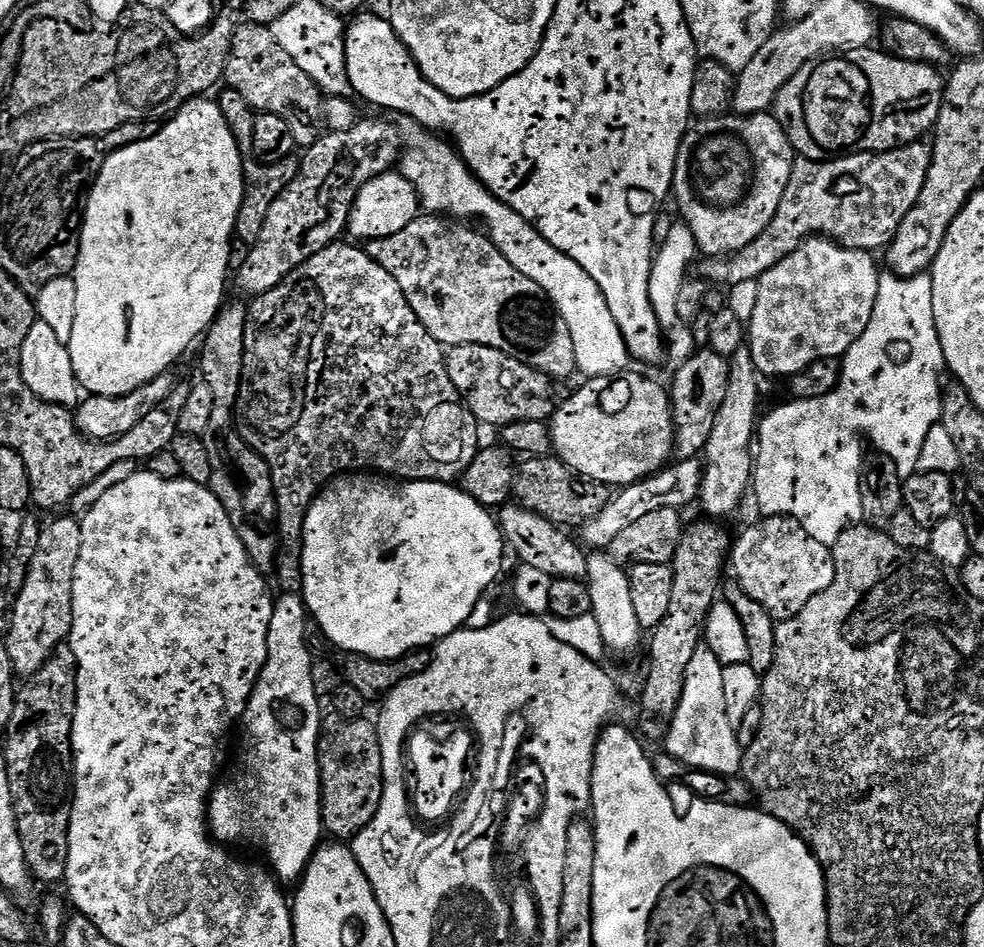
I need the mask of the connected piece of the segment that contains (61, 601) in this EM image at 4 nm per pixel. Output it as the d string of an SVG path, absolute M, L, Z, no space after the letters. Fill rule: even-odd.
M66 514L53 524L45 523L40 533L38 554L26 574L22 590L14 598L12 625L6 639L10 650L12 671L17 677L33 676L54 654L56 648L67 641L72 632L72 595L74 570L82 550L80 520Z

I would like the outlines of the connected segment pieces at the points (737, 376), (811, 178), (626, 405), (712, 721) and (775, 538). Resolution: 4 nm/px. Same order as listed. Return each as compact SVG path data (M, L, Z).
M743 346L730 358L726 398L722 404L722 410L718 412L718 418L714 418L714 430L710 434L708 444L702 453L702 458L705 462L703 465L704 481L700 487L699 503L701 505L704 504L705 510L712 515L709 517L720 518L716 516L730 515L739 506L740 499L747 492L749 495L750 485L754 480L754 437L758 432L758 417L761 415L760 383L762 383L762 380L754 366L752 352L746 346Z
M924 142L906 144L892 152L845 154L834 160L797 159L770 226L741 252L705 259L703 279L712 286L759 281L766 270L774 270L782 258L794 254L800 244L814 236L835 240L843 248L873 254L879 253L879 248L887 249L902 220L918 202L931 161L932 149Z
M633 370L619 376L593 376L550 417L552 450L577 476L596 484L623 486L654 476L673 459L676 426L672 422L672 401L669 393L648 376L639 376Z
M701 646L694 654L694 658L690 658L682 702L678 704L678 710L671 718L668 734L662 741L662 748L688 768L697 768L727 778L739 773L742 749L736 737L737 725L732 724L726 714L723 669L724 665L720 659L707 646Z
M769 516L752 524L740 537L735 537L730 550L730 568L742 590L758 602L779 622L789 620L802 611L806 602L825 592L834 582L836 567L829 545L810 538L802 526L792 516Z

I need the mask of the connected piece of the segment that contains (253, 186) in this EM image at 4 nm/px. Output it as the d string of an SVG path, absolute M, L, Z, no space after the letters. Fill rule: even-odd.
M225 87L223 91L224 93L218 96L222 116L226 118L226 124L230 126L244 156L244 201L238 210L235 238L254 246L258 242L258 234L262 234L262 226L266 222L266 214L270 214L270 206L274 206L282 190L286 190L286 186L294 182L300 169L301 157L293 154L281 164L261 164L254 154L254 122L257 113L250 106L250 102L246 102L246 98L238 94L238 90Z

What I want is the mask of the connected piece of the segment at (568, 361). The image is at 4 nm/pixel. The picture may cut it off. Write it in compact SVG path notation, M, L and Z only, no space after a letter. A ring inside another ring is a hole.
M421 214L416 217L406 230L398 230L398 234L390 234L385 240L369 240L366 244L368 257L398 286L402 286L402 294L406 294L406 302L410 302L410 310L418 314L418 322L426 326L426 330L441 346L449 349L463 344L490 346L494 350L502 350L510 358L518 358L526 366L530 366L560 382L567 376L576 376L578 369L574 358L574 338L570 338L570 329L562 314L552 305L549 298L538 286L538 282L530 282L526 274L518 274L510 262L506 262L506 254L494 246L494 242L483 231L475 232L475 227L451 228L447 219L436 214Z

